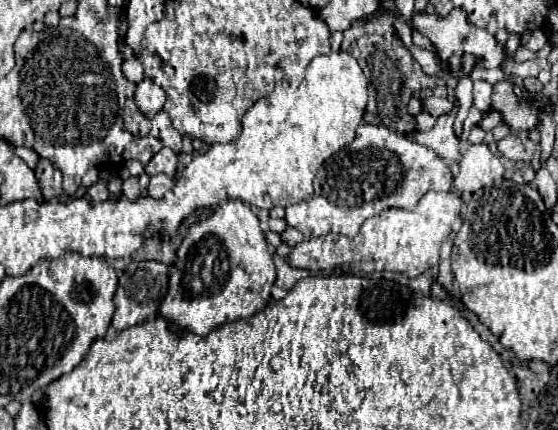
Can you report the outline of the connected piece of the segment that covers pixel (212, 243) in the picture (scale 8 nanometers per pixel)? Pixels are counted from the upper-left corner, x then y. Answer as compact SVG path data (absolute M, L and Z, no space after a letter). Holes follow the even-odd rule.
M229 198L213 214L189 226L183 236L173 274L169 274L169 290L159 306L159 316L179 330L207 336L227 322L249 318L263 310L271 298L273 282L275 266L257 216L245 202ZM229 256L239 256L239 266L233 266Z

